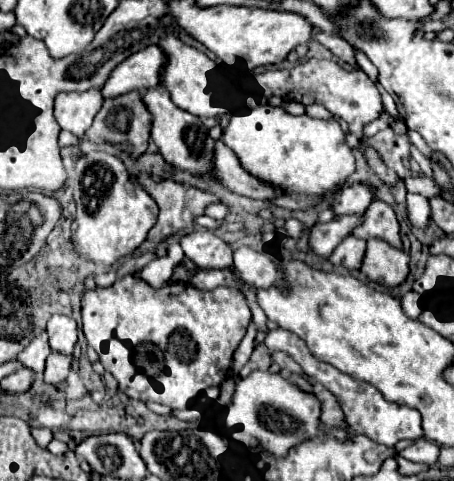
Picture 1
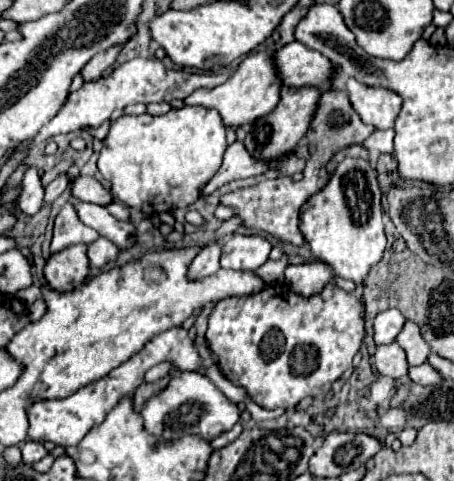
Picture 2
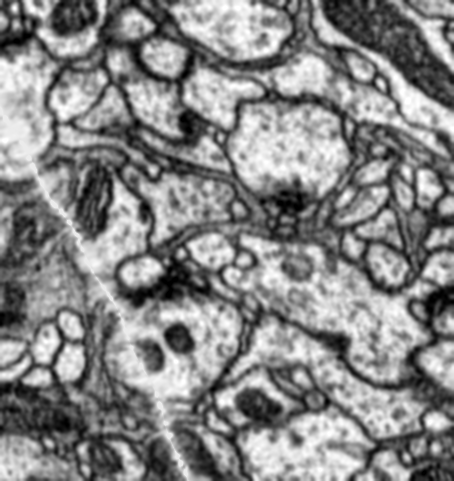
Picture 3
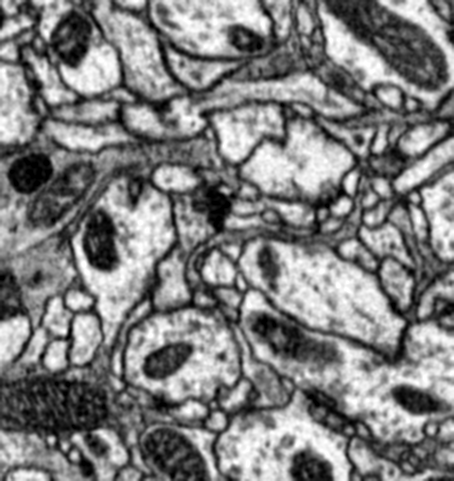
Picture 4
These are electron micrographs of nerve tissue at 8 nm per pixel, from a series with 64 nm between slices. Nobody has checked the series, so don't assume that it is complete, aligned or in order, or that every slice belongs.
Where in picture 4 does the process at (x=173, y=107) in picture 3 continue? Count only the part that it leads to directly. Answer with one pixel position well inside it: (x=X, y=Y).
(x=145, y=73)

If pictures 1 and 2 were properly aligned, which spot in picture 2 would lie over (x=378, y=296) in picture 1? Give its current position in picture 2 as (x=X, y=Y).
(x=75, y=296)

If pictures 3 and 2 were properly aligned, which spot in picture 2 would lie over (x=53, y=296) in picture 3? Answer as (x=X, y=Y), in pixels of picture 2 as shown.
(x=403, y=290)

